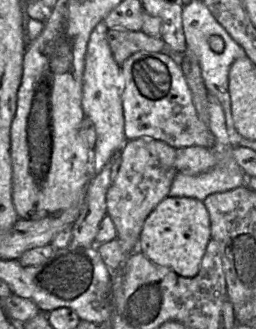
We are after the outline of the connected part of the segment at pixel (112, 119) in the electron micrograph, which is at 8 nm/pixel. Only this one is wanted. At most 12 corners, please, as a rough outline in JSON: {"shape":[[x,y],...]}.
{"shape":[[101,21],[85,55],[82,108],[99,174],[128,139],[124,78]]}

